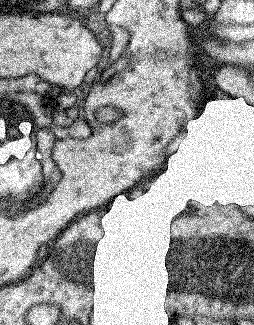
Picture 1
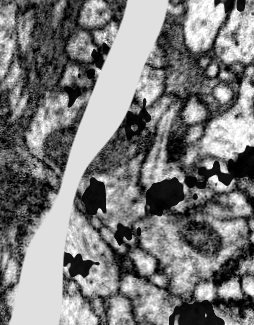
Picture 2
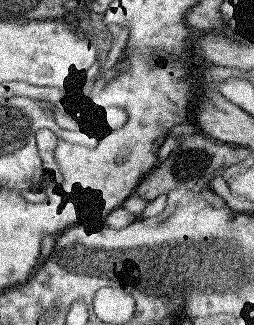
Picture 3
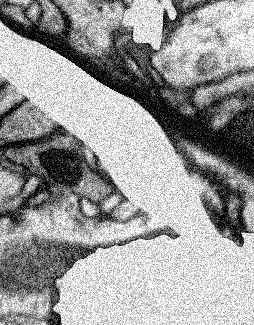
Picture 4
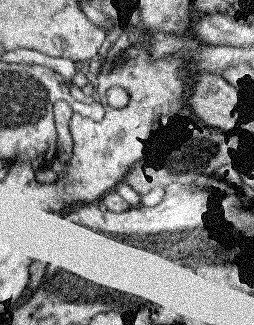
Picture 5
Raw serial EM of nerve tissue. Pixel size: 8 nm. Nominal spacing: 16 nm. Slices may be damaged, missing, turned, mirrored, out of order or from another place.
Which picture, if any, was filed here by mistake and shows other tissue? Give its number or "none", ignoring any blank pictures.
2

